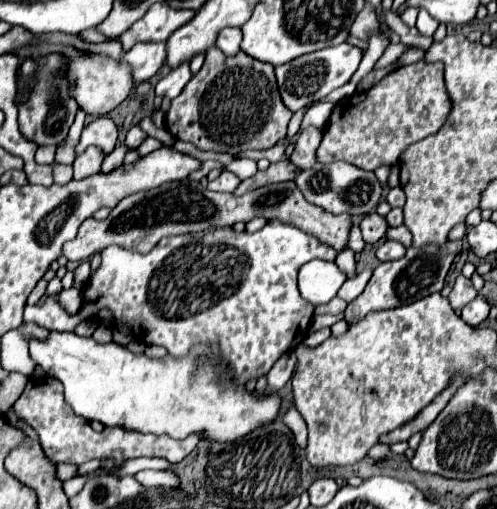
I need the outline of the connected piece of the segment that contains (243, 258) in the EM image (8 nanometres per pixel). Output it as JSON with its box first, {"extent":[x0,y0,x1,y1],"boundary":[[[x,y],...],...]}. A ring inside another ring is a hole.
{"extent":[24,220,336,384],"boundary":[[[270,220],[262,230],[254,234],[234,232],[226,228],[224,238],[218,238],[214,232],[200,232],[194,236],[168,236],[162,238],[148,254],[136,254],[122,246],[108,246],[102,252],[100,268],[90,276],[90,282],[84,288],[84,304],[78,314],[68,316],[56,302],[58,296],[46,296],[40,304],[26,306],[24,320],[36,322],[48,330],[68,332],[74,330],[80,320],[96,316],[100,308],[108,308],[114,314],[116,322],[124,320],[130,330],[138,330],[138,338],[142,338],[146,344],[164,346],[172,356],[188,354],[194,342],[218,342],[224,358],[234,368],[236,382],[246,384],[250,378],[264,376],[274,366],[274,362],[290,350],[290,346],[298,346],[306,338],[314,306],[300,296],[296,278],[300,266],[314,258],[332,262],[336,258],[336,252],[312,234],[302,232],[296,226],[288,226],[280,220]]]}

